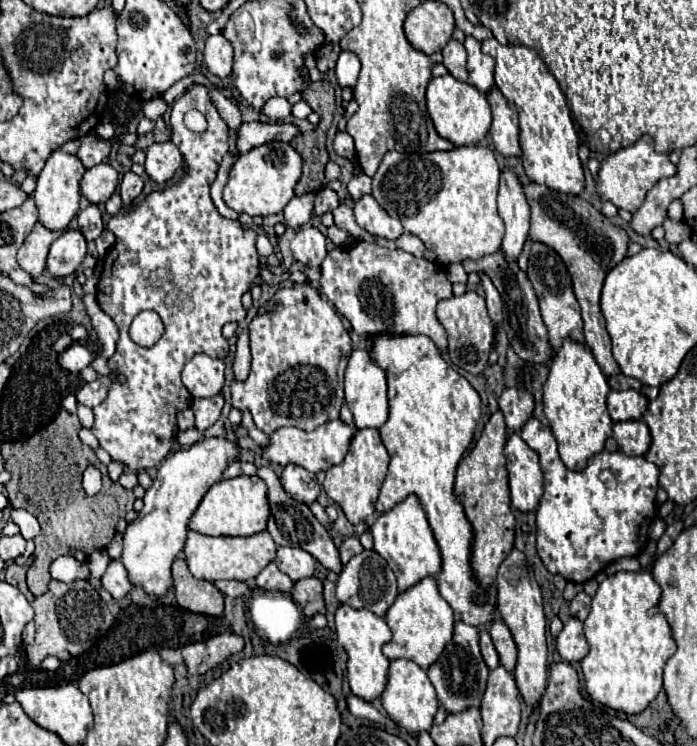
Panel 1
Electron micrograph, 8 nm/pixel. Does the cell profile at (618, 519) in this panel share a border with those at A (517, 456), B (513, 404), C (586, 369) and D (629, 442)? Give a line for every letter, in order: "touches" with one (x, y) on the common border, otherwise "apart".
A: touches (540, 466)
B: touches (524, 422)
C: touches (561, 458)
D: touches (630, 455)

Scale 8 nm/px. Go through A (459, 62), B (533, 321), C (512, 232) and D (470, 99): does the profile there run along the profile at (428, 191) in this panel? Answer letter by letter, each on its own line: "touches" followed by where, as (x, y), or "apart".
A: apart
B: touches (481, 256)
C: touches (498, 211)
D: touches (466, 145)

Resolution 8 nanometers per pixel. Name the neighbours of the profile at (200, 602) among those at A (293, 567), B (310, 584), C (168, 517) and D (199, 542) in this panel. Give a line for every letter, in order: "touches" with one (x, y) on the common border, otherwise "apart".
A: apart
B: apart
C: touches (171, 572)
D: touches (191, 572)

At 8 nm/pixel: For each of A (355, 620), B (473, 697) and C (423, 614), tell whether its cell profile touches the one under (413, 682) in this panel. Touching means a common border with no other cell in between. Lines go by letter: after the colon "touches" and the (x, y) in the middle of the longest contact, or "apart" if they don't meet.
A: touches (386, 678)
B: touches (433, 687)
C: touches (411, 661)

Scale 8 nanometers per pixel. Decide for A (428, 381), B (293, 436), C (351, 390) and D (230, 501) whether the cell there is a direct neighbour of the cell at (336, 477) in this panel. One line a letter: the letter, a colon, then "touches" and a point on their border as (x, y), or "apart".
A: touches (387, 468)
B: touches (345, 454)
C: touches (367, 427)
D: apart

